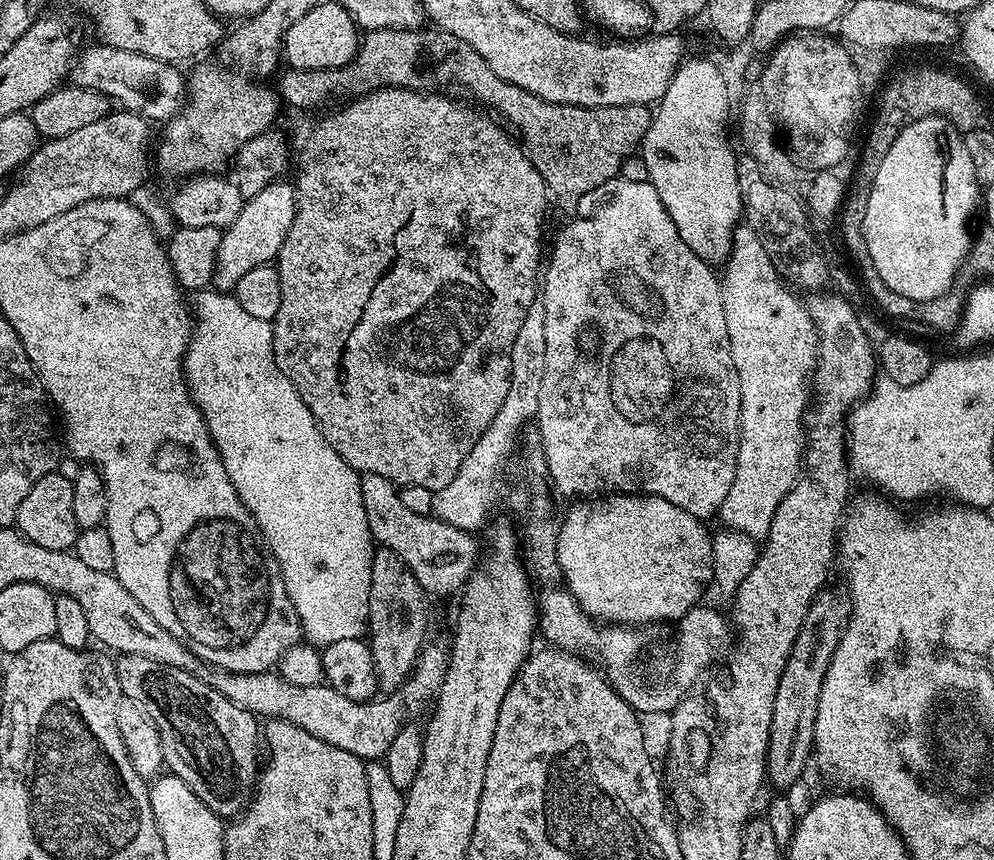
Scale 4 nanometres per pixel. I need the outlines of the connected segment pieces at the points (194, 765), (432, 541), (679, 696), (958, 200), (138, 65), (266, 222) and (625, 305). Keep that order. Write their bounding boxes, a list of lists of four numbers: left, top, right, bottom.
[[115,655,262,818],[360,474,478,597],[538,586,730,714],[864,116,978,300],[70,43,186,122],[214,182,296,293],[535,179,740,521]]

